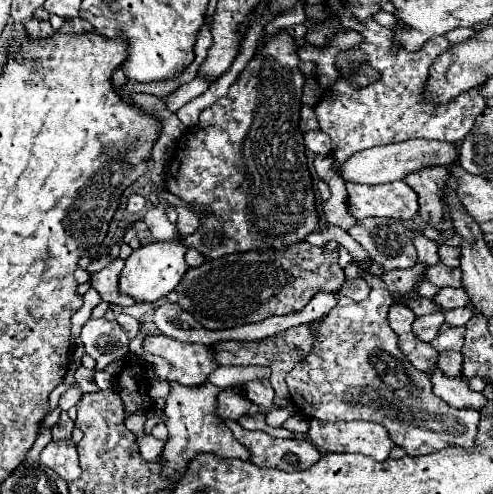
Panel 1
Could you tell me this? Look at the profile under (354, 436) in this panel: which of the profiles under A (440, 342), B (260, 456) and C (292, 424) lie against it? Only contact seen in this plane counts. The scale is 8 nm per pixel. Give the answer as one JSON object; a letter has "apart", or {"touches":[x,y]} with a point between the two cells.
{"A":"apart","B":{"touches":[314,444]},"C":{"touches":[308,428]}}

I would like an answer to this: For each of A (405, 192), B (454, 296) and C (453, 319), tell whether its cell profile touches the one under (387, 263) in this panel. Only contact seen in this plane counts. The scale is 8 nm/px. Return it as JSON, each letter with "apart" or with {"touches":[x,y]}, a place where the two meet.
{"A":{"touches":[381,216]},"B":"apart","C":"apart"}

